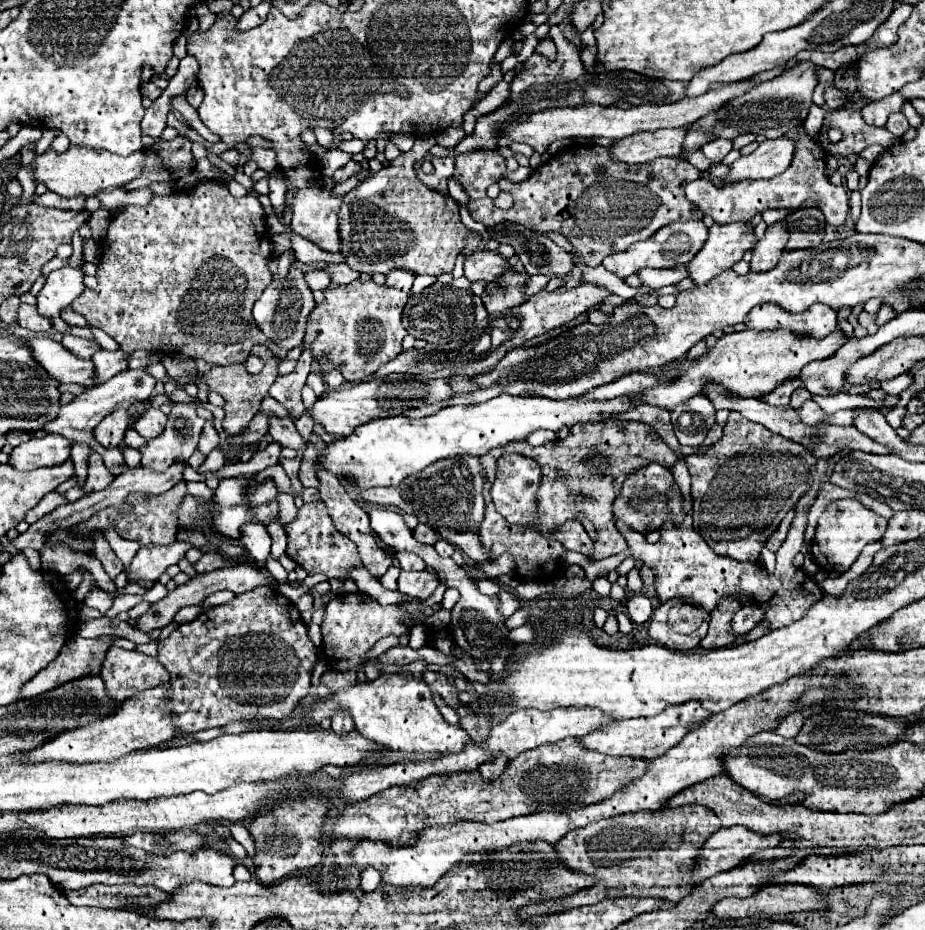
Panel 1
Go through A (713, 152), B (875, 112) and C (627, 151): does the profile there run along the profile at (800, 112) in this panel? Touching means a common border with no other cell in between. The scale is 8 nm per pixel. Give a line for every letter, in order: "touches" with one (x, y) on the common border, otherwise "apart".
A: touches (716, 138)
B: apart
C: touches (684, 138)

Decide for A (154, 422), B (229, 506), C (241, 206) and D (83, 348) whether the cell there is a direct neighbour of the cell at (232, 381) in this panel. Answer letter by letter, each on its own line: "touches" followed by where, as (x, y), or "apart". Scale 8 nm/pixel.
A: apart
B: apart
C: touches (271, 352)
D: apart

